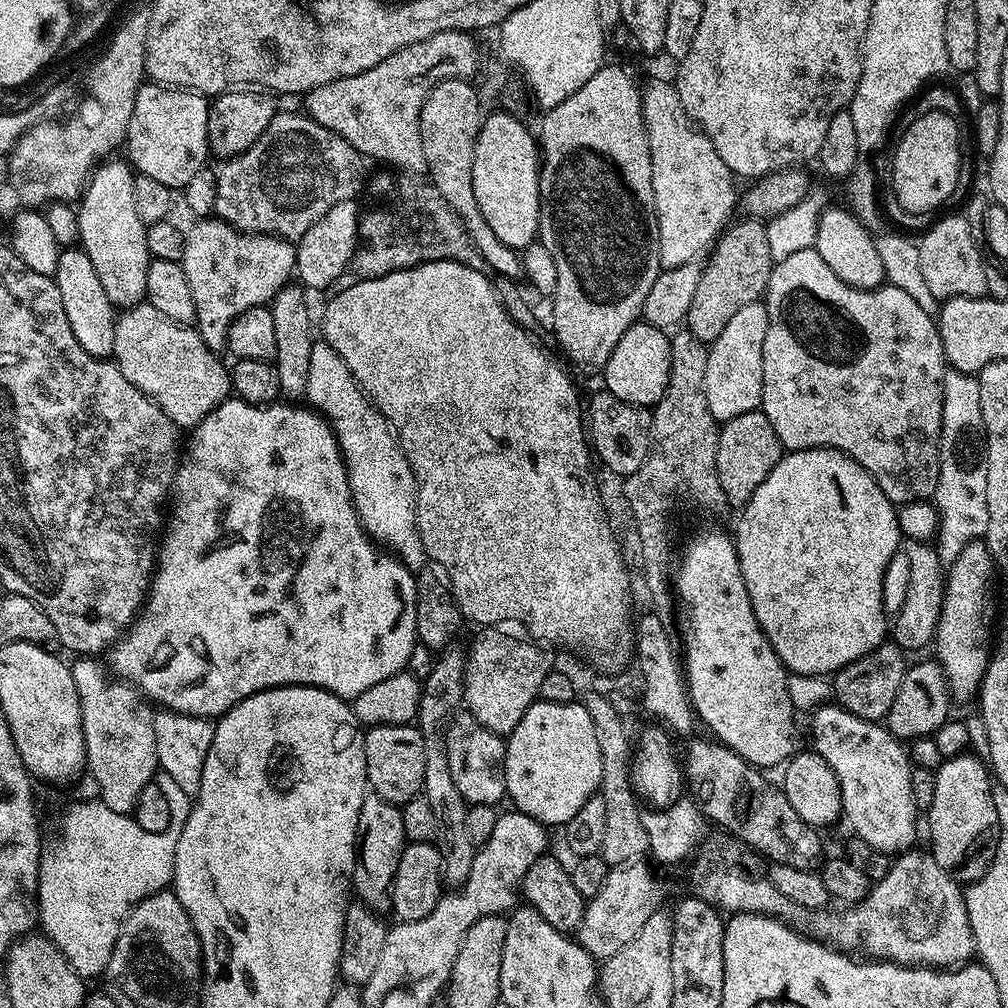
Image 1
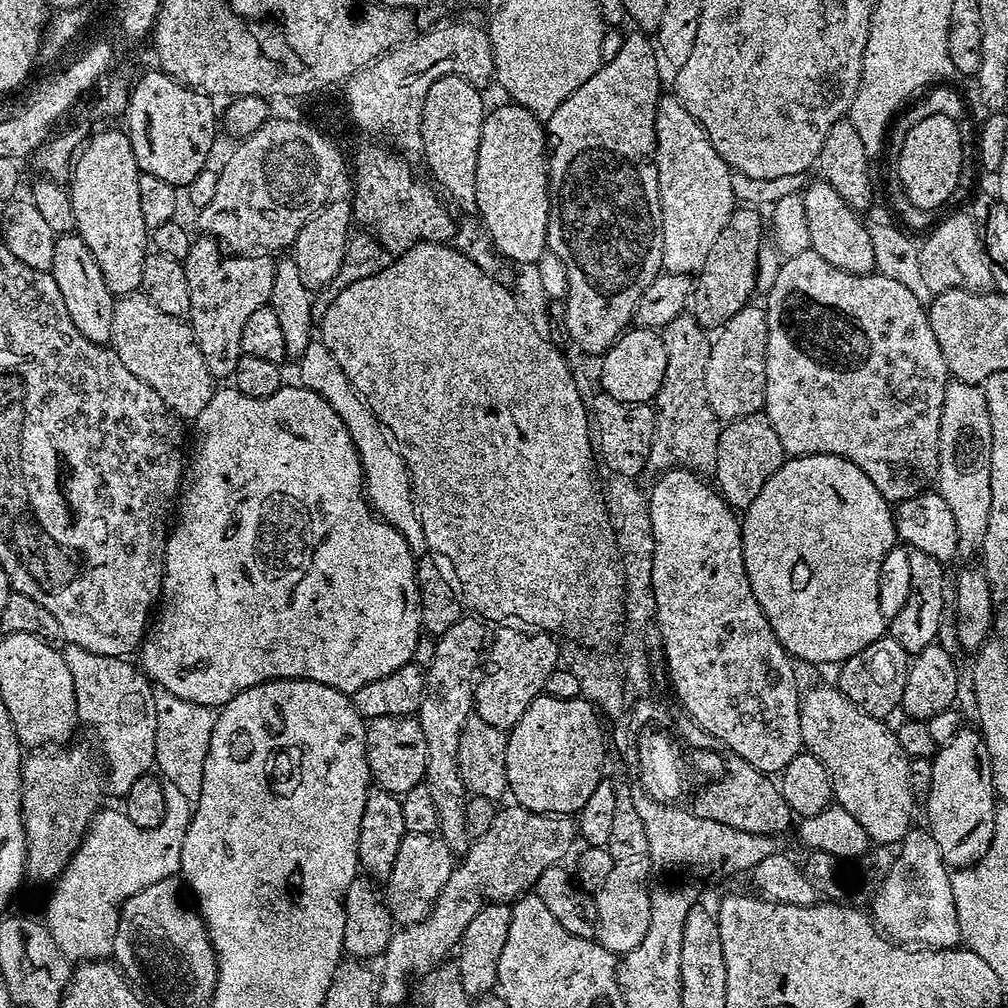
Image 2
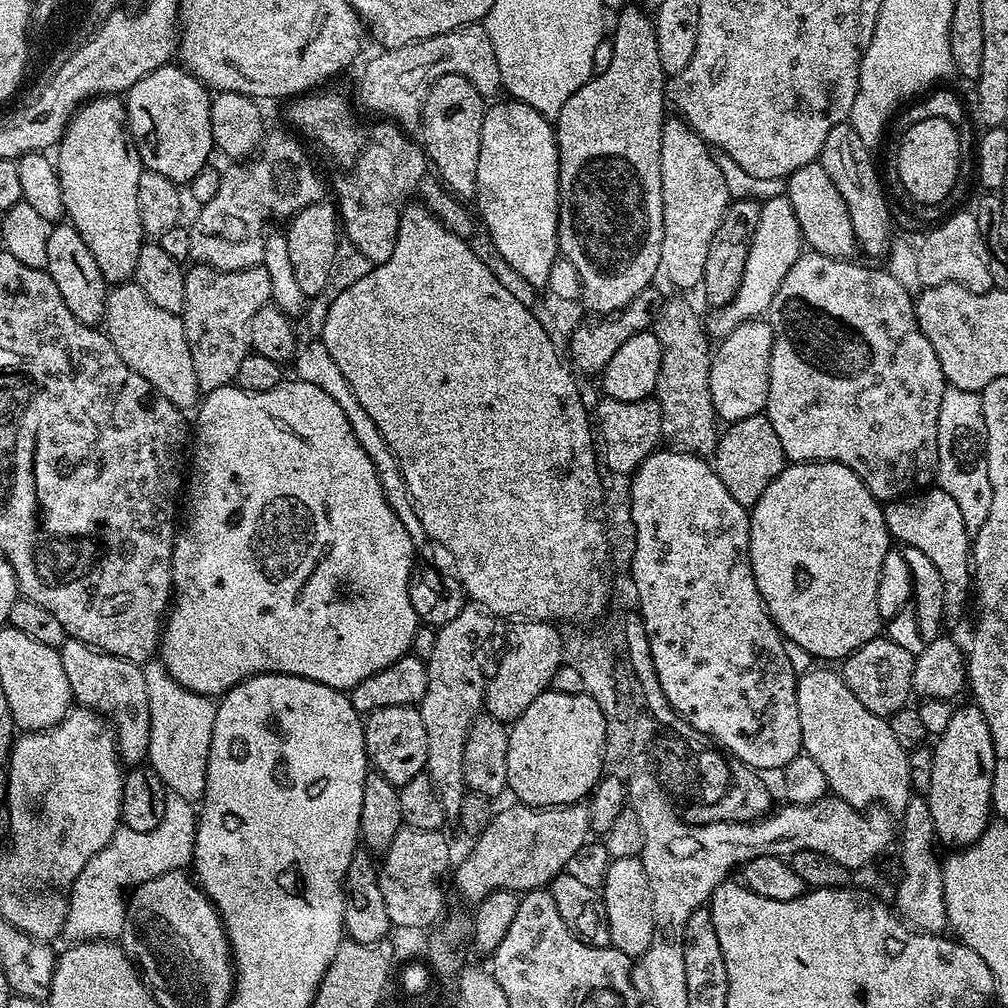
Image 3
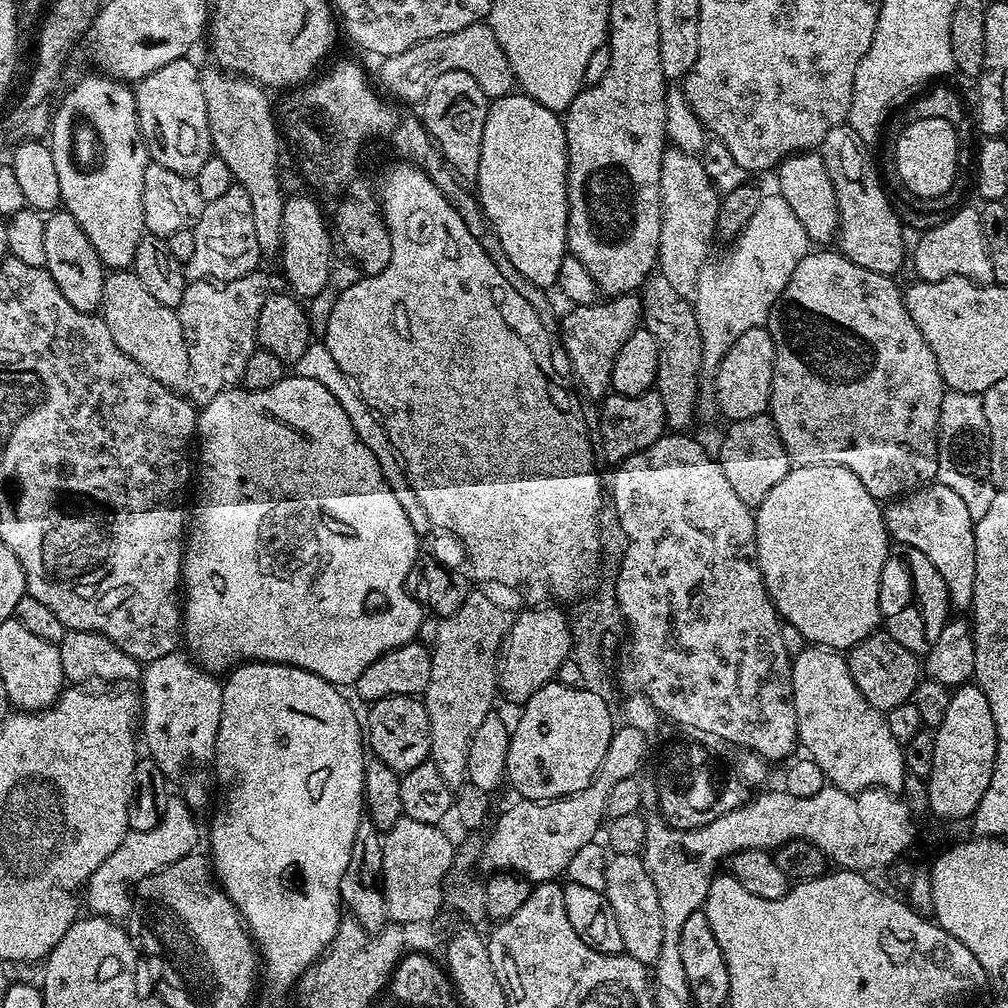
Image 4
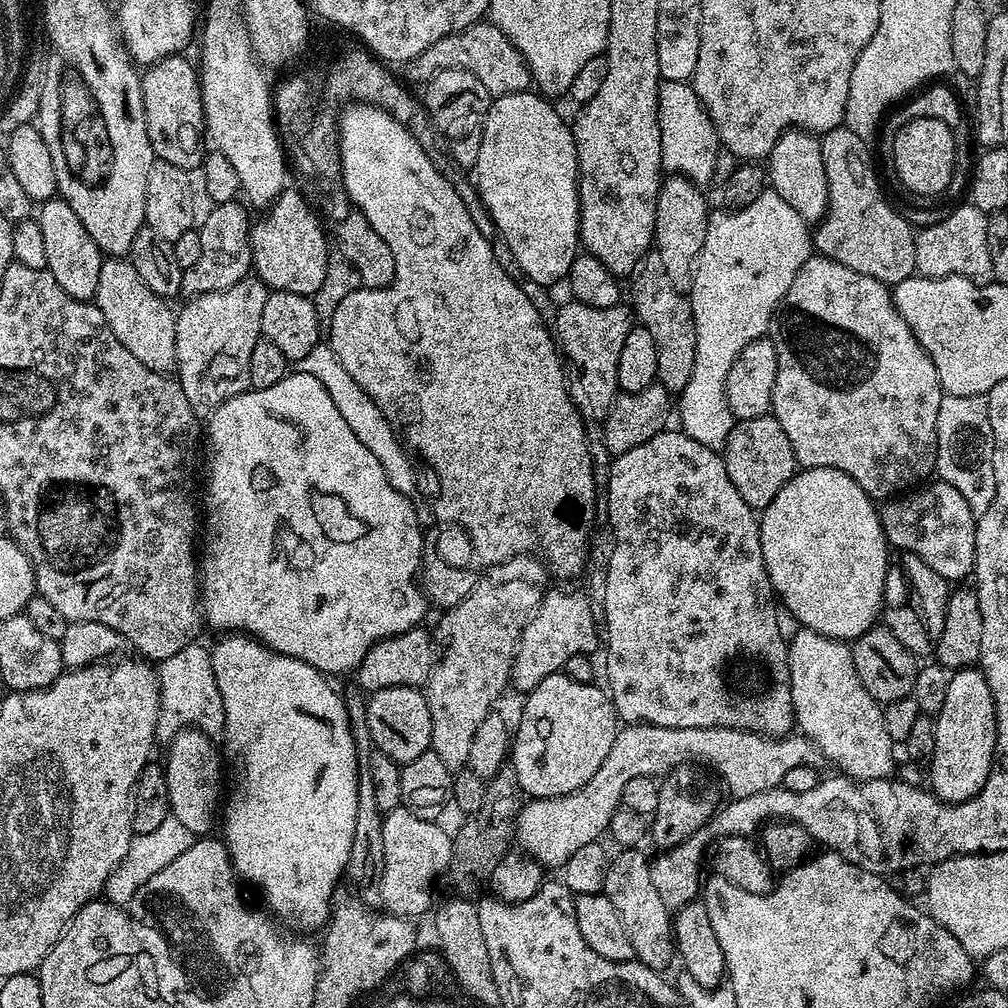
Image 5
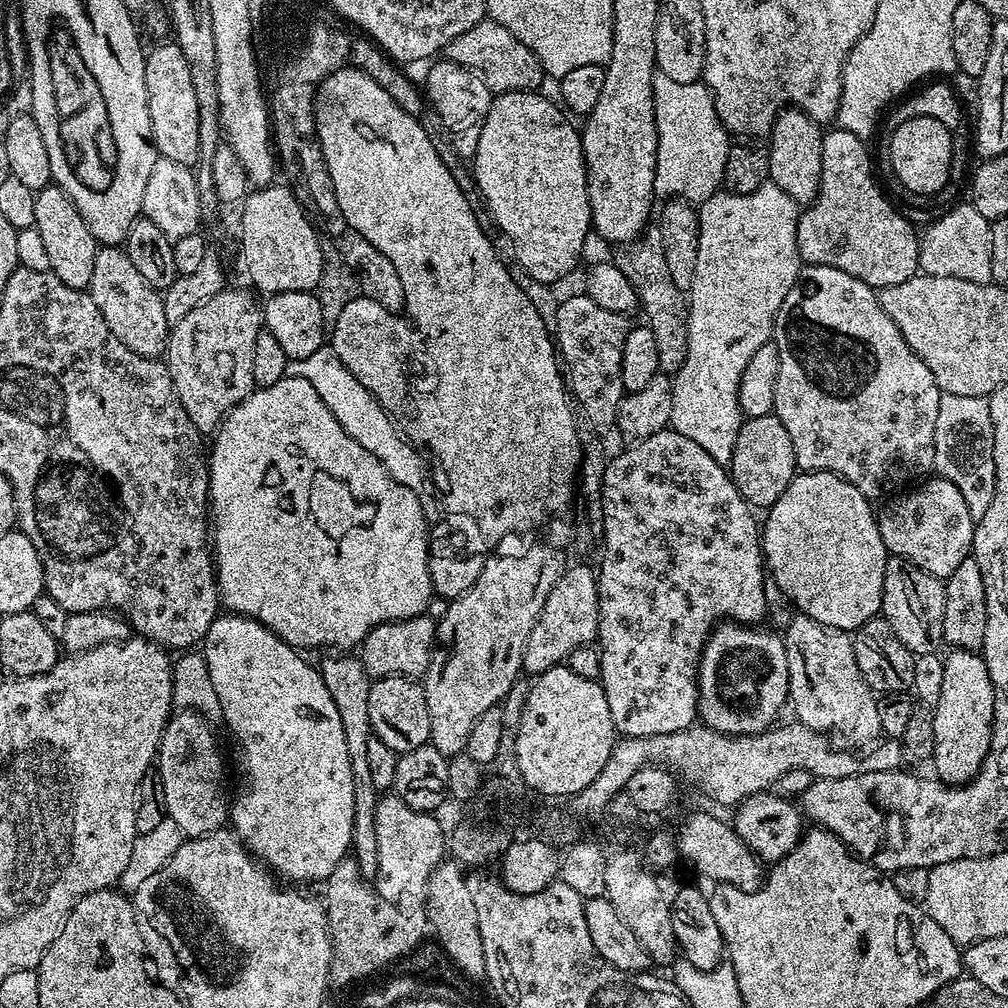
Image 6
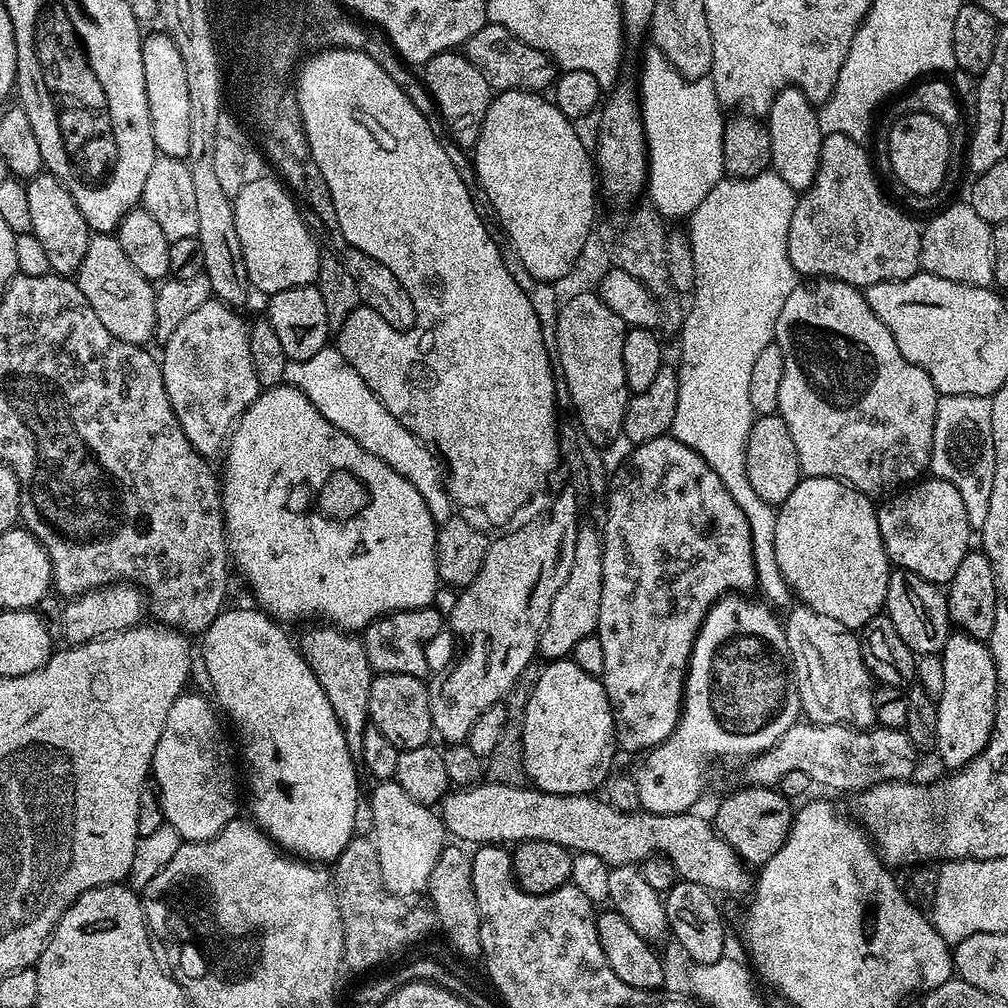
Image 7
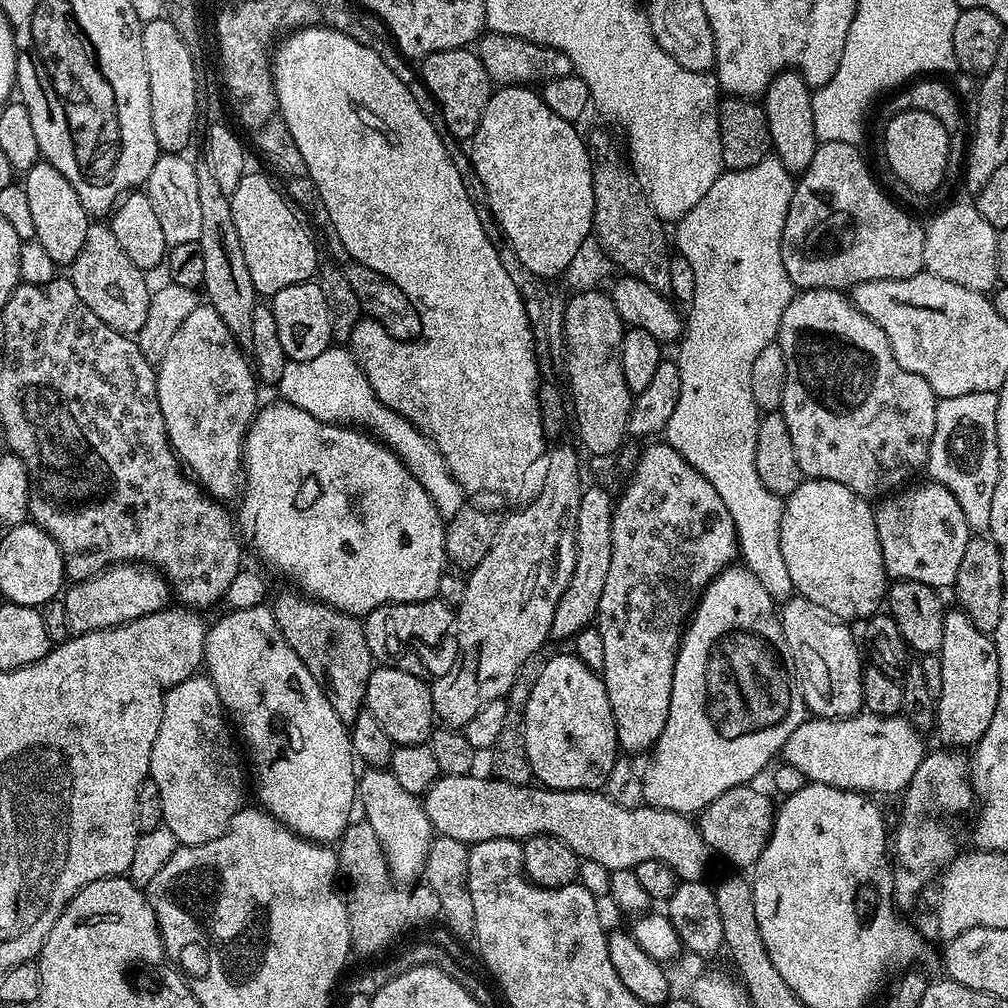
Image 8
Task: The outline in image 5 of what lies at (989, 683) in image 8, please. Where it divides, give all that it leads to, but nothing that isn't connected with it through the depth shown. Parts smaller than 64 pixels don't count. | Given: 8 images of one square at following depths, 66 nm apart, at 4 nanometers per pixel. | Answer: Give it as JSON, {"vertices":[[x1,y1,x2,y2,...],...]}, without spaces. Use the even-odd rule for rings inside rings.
{"vertices":[[979,667,961,668,949,675,946,702,934,719,936,729,934,758,930,765,930,788,937,800,943,800,946,804,961,804,977,796,982,786,986,786,986,778,992,773,996,758,996,707,990,694,990,686]]}

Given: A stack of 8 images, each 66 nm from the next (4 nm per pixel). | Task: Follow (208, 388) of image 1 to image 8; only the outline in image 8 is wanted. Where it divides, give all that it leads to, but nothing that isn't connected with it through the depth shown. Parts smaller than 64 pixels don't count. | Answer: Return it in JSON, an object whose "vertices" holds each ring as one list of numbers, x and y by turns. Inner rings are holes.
{"vertices":[[89,223,86,242,82,254,70,265,70,279,74,290,78,290,78,298,106,322,114,330,124,333,125,336,135,337,144,326,150,310,152,292,148,288,145,269,134,266,126,250,114,238,114,230,107,223]]}

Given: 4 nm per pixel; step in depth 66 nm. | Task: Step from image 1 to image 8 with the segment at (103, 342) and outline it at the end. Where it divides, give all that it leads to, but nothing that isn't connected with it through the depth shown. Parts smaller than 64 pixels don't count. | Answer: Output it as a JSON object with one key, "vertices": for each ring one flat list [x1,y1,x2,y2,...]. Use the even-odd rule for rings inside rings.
{"vertices":[[47,162,36,164,23,173,22,183,26,190,26,199,30,201,36,231,35,241,50,254,55,265,72,265,78,254,82,254,90,223,89,214,82,206,82,198,78,198,78,190,74,190,74,186,66,182,66,174,62,174,62,170]]}

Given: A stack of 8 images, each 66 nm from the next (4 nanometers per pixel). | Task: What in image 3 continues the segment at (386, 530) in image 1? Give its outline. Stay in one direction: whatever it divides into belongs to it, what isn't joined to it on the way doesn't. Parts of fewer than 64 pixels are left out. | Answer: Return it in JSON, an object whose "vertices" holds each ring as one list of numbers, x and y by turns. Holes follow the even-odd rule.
{"vertices":[[312,338,307,342,309,344,301,343,296,349,295,379,305,380,314,386,322,386,322,390,326,390,326,394,330,394,330,398,334,398,334,402,338,402,338,406,342,406,342,410,354,430,354,438,358,438,358,442,362,442,362,450,366,450,366,454,370,454,370,462,374,462,382,490,388,499,388,505,394,510,394,514,398,514,402,526,406,526,406,534,410,534,413,545,420,546,420,543,425,543,426,540,424,527,415,508,412,507,412,495,408,492,404,475,400,473,400,463,396,461,396,455,390,450,390,446,384,440,378,426,374,426,374,418,370,418,370,414,366,414,366,410,362,410,362,402,358,402,350,382,346,382,342,370,338,370,334,358,330,358,330,350,326,350,323,340]]}

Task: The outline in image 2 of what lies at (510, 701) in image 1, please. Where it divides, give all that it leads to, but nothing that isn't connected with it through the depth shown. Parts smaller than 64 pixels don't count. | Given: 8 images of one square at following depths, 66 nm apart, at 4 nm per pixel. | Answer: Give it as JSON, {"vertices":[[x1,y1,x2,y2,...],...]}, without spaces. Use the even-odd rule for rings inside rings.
{"vertices":[[516,626,501,627,504,629,493,640,491,637,486,660,492,663,492,669,484,677,479,677,474,688,475,715,480,716,482,722,490,722,490,726,505,730,512,729,518,718,526,714,526,706,542,695,546,678,550,678,552,671,559,665,559,646,551,635,533,634,512,627]]}

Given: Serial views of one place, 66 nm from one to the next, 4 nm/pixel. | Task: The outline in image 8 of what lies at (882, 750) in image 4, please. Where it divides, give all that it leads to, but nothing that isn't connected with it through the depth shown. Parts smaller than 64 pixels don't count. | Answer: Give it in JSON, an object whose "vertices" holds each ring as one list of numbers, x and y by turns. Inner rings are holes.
{"vertices":[[793,595,792,599,783,601,778,612,782,634,786,638,786,646,790,646,790,654,794,658,796,679,800,681,800,692,804,696,804,707,813,717,826,720,841,720,843,716,855,716,864,708,862,698,862,674,865,665,860,664,862,652,856,649,856,640,845,621,840,620,830,610,822,610,822,606,814,606,814,602,805,596]]}

